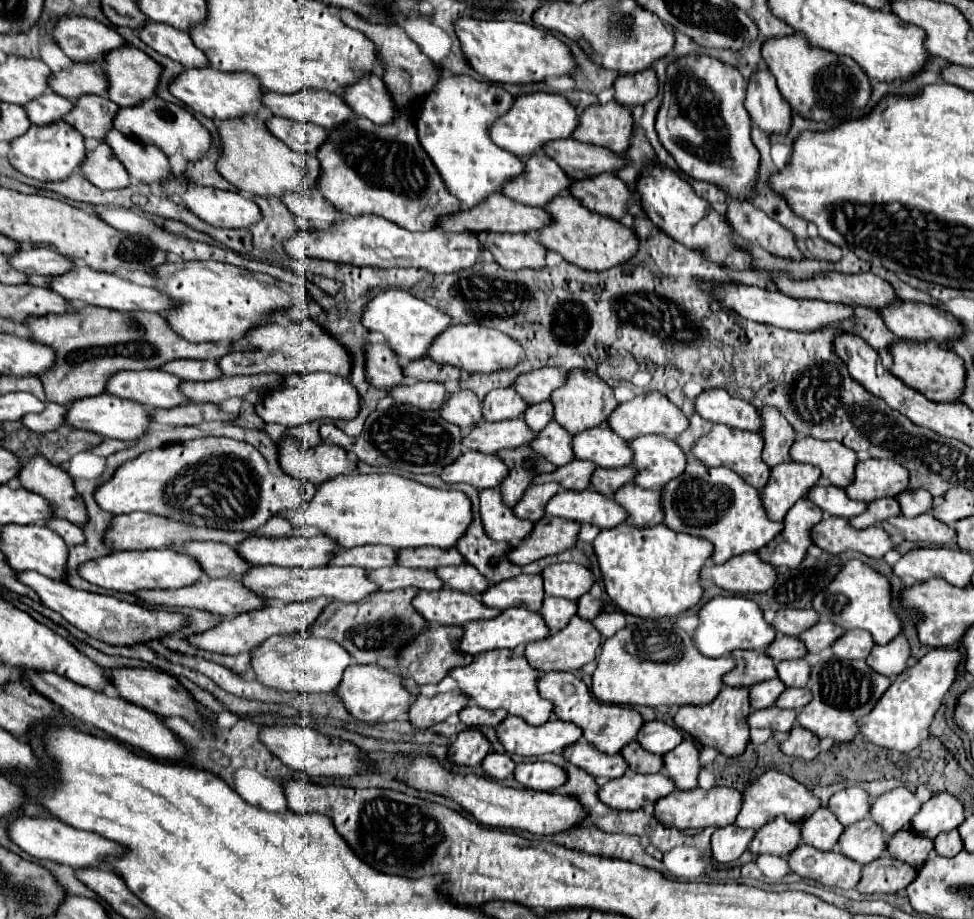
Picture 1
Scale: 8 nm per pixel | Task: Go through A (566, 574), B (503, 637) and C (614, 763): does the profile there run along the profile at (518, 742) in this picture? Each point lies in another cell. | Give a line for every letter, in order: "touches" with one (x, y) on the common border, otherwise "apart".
A: apart
B: apart
C: touches (570, 744)

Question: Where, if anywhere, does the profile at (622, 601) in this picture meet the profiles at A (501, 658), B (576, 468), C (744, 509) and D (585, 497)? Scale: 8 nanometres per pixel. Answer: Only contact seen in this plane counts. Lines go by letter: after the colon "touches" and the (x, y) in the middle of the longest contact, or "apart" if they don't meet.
A: apart
B: apart
C: touches (694, 535)
D: touches (613, 526)

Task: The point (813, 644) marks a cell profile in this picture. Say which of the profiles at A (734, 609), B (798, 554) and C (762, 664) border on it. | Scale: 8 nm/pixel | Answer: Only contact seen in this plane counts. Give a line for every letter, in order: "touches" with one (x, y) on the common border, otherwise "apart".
A: apart
B: apart
C: apart

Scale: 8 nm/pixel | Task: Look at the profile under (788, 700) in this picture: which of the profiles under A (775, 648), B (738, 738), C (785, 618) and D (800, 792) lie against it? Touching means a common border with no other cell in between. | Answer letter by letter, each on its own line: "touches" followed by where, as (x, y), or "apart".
A: apart
B: apart
C: apart
D: apart

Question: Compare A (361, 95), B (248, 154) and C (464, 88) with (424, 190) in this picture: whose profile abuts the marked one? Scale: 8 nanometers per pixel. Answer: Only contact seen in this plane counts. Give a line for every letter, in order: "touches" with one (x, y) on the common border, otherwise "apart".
A: touches (378, 124)
B: touches (320, 170)
C: touches (435, 164)

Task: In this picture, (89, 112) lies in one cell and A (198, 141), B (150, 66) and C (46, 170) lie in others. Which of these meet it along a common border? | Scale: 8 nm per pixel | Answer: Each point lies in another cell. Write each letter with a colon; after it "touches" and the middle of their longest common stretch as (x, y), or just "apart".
A: touches (115, 117)
B: touches (113, 101)
C: touches (74, 128)

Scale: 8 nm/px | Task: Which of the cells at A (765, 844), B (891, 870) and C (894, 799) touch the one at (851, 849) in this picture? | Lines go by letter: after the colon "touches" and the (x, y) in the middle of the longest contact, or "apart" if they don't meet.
A: apart
B: touches (874, 858)
C: touches (879, 826)

